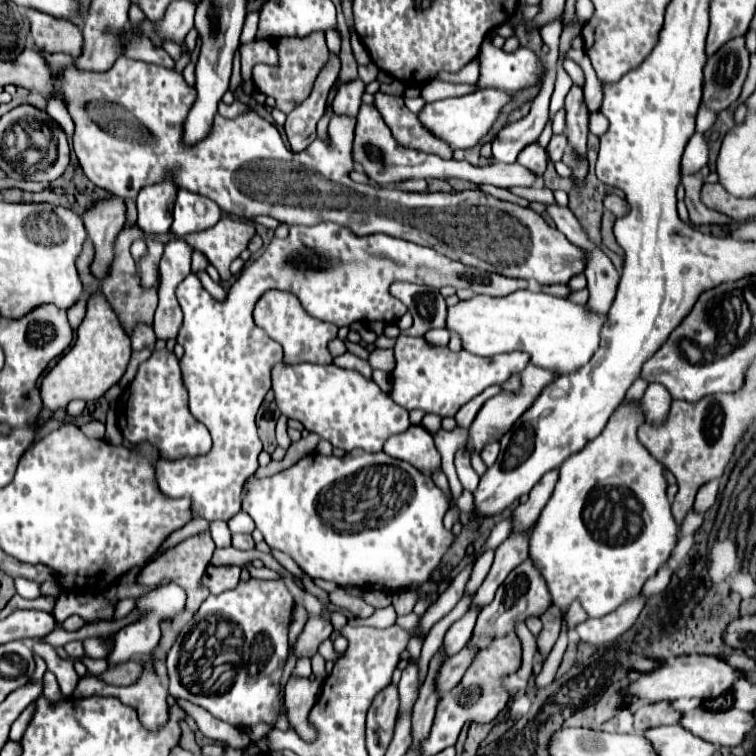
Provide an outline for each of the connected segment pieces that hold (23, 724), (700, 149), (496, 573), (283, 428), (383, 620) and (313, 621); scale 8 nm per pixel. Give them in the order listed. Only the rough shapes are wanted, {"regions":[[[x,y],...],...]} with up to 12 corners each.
{"regions":[[[36,701],[24,709],[24,713],[12,723],[10,739],[20,739],[28,721],[32,719],[32,709]],[[694,133],[682,155],[682,173],[694,175],[708,163],[708,143]],[[528,533],[498,545],[474,603],[488,605],[508,573],[528,557]],[[281,415],[276,425],[278,445],[288,449],[292,445],[288,437],[286,416]],[[394,607],[378,609],[368,619],[352,619],[350,625],[388,627],[396,621]],[[308,617],[294,643],[294,657],[314,657],[332,635],[332,623]]]}

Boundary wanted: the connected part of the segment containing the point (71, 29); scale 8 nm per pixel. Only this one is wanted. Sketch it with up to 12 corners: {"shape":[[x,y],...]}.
{"shape":[[28,11],[36,47],[80,57],[82,33],[66,19]]}

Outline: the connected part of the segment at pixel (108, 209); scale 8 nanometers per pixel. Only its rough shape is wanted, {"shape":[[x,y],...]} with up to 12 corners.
{"shape":[[110,195],[84,213],[88,237],[96,245],[92,273],[104,277],[120,227],[124,199]]}

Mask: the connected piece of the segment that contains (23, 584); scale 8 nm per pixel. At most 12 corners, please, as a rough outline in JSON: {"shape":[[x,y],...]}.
{"shape":[[14,579],[16,593],[24,599],[40,597],[40,583]]}

